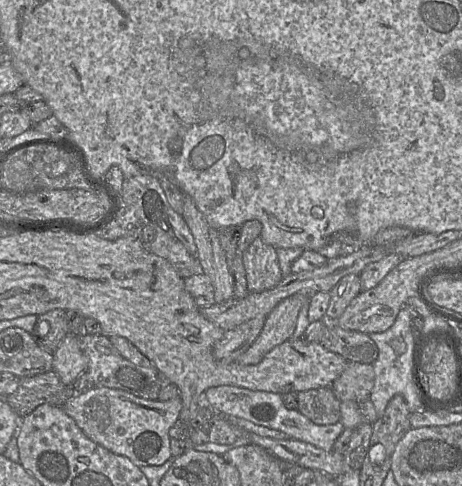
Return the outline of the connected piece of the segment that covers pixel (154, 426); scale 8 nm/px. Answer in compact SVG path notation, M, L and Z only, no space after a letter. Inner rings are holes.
M92 387L75 394L62 408L93 442L127 457L138 467L159 466L172 456L169 429L179 419L182 400L180 396L166 401L148 400L124 390Z

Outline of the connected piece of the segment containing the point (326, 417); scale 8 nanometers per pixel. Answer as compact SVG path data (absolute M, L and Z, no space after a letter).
M332 387L298 392L298 410L317 425L333 425L341 419L341 401Z

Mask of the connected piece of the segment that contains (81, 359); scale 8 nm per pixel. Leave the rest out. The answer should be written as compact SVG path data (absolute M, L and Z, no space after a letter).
M68 333L54 352L53 371L61 381L71 386L87 369L87 357L81 349L79 336Z

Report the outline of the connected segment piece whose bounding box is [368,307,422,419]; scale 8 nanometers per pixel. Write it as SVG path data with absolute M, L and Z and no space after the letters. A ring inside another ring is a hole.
M402 307L395 322L388 330L381 333L370 333L368 335L378 348L378 357L372 364L375 371L375 383L370 396L378 419L384 415L391 399L398 394L405 398L411 413L422 411L414 381L414 363L417 344L422 337L419 334L415 334L408 310Z

